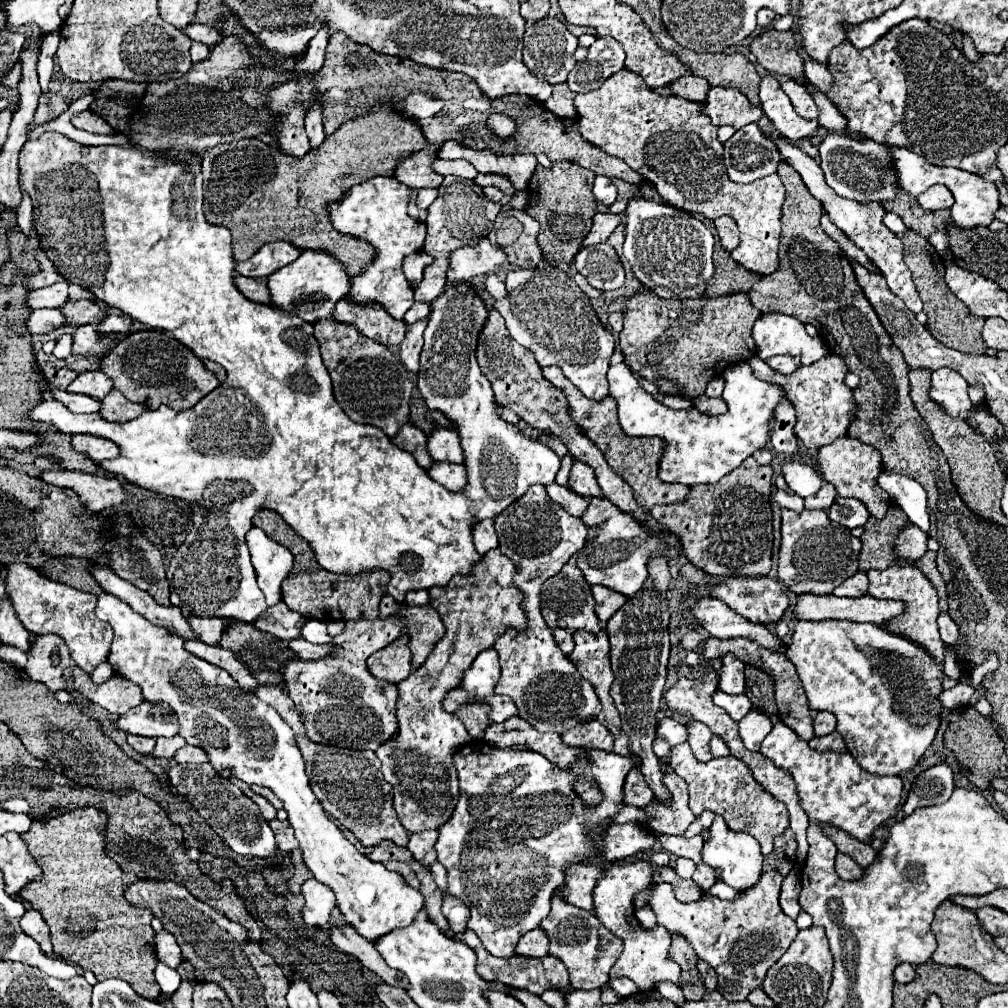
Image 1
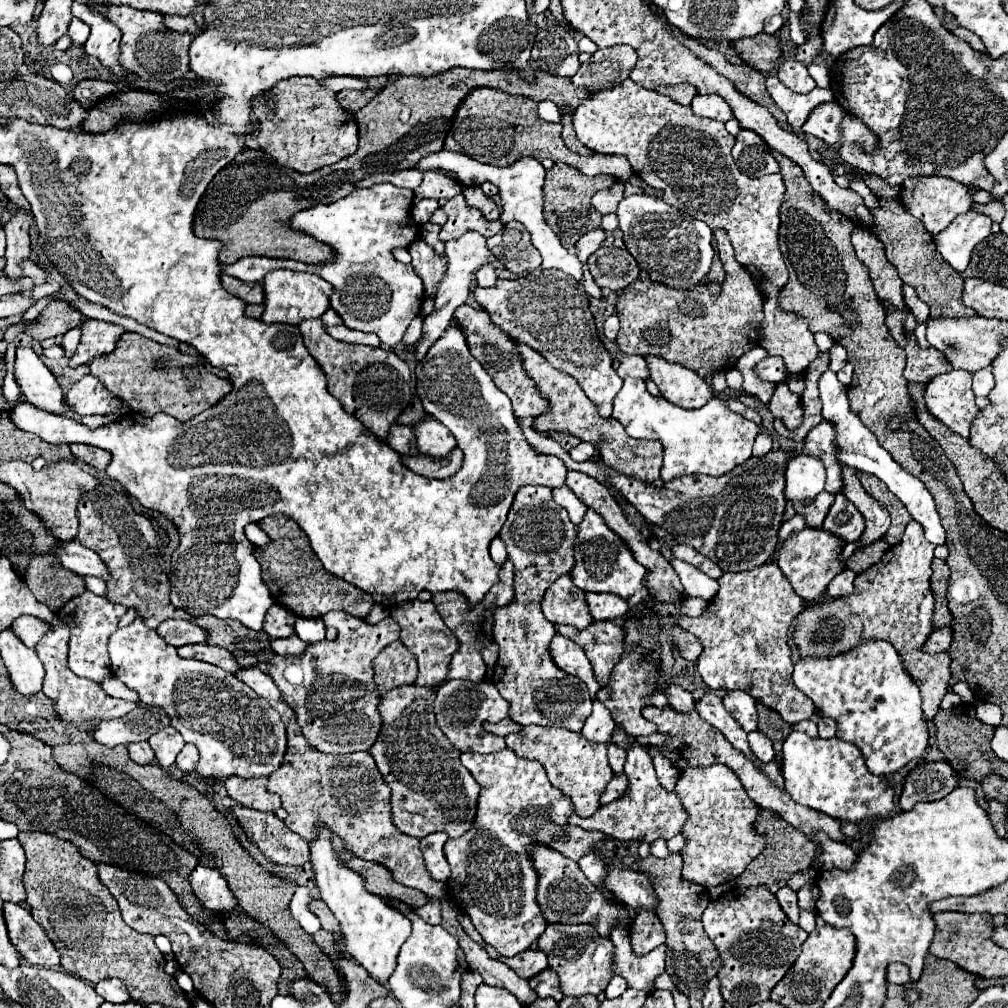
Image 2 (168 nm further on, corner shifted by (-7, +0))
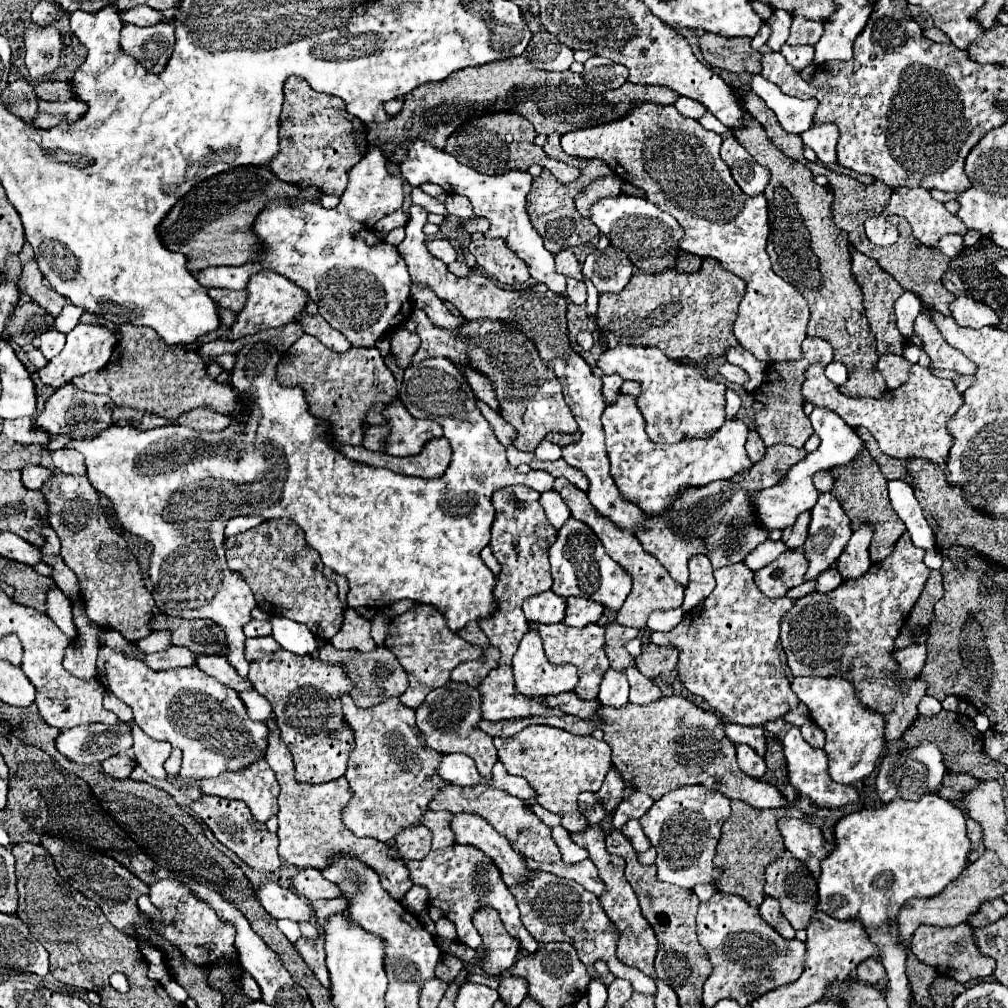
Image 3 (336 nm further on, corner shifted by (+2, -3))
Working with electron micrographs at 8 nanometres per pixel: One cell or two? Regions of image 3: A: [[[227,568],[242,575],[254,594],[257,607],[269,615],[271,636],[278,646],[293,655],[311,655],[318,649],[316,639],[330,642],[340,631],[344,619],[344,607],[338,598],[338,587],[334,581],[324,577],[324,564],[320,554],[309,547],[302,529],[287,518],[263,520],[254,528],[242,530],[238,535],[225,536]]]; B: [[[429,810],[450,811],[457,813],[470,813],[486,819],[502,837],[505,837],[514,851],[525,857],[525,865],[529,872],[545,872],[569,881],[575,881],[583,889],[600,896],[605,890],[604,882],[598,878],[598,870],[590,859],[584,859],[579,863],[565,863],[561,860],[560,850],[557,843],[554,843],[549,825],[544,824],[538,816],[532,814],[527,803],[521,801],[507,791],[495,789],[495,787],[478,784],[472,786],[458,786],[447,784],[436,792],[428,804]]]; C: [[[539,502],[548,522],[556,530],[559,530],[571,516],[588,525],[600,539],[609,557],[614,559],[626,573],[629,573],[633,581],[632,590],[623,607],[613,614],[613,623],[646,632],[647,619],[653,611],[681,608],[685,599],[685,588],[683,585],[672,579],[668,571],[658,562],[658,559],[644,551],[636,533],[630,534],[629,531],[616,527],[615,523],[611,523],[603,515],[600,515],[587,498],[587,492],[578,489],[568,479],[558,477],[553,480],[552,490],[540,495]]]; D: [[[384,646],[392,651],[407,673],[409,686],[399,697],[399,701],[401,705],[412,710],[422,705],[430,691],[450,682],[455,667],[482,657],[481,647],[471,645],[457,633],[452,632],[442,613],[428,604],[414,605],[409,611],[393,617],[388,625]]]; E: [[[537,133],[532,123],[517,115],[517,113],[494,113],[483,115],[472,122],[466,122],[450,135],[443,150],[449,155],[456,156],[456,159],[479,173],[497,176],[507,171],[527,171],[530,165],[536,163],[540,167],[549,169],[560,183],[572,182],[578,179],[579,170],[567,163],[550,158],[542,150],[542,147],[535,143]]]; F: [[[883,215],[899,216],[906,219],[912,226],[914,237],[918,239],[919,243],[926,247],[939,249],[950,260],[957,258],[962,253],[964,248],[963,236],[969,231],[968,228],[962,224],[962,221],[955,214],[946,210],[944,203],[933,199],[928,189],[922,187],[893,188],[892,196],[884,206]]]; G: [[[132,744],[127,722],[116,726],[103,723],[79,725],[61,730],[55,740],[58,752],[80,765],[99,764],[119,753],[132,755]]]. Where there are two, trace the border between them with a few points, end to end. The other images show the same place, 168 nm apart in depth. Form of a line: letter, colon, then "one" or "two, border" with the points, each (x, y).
A: two, border (269, 616), (281, 615), (302, 623), (316, 638)
B: two, border (525, 858), (532, 858), (539, 862), (556, 862), (561, 860)
C: two, border (552, 490), (559, 494), (571, 515)
D: one
E: one
F: two, border (962, 236), (955, 233), (946, 234), (935, 247)
G: one

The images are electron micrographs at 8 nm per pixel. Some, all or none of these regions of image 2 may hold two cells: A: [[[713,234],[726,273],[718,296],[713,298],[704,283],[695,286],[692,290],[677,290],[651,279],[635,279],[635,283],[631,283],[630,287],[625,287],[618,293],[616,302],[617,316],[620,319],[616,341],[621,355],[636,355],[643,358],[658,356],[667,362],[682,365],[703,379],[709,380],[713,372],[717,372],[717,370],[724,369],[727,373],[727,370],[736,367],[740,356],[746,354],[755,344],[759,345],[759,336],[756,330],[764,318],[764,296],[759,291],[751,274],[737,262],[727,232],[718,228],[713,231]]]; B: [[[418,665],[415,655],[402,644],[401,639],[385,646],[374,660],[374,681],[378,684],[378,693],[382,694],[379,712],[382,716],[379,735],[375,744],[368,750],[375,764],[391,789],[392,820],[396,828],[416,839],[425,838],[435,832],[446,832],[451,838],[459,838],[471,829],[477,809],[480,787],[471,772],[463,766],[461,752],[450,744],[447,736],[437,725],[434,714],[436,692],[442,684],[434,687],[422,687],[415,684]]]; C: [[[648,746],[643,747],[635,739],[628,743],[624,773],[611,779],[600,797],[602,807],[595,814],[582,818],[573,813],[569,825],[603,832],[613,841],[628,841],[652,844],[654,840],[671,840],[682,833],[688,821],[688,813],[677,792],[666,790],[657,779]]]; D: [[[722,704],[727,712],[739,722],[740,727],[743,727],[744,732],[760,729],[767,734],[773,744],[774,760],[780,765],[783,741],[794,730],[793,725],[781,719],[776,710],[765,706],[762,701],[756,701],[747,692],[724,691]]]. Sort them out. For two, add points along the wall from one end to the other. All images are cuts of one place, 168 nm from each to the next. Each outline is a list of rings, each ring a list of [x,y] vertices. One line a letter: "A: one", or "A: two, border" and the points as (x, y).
A: one
B: two, border (414, 684), (404, 683), (398, 685), (382, 695)
C: two, border (624, 773), (627, 779), (627, 790), (621, 796), (602, 806)
D: two, border (756, 701), (756, 715), (758, 728)

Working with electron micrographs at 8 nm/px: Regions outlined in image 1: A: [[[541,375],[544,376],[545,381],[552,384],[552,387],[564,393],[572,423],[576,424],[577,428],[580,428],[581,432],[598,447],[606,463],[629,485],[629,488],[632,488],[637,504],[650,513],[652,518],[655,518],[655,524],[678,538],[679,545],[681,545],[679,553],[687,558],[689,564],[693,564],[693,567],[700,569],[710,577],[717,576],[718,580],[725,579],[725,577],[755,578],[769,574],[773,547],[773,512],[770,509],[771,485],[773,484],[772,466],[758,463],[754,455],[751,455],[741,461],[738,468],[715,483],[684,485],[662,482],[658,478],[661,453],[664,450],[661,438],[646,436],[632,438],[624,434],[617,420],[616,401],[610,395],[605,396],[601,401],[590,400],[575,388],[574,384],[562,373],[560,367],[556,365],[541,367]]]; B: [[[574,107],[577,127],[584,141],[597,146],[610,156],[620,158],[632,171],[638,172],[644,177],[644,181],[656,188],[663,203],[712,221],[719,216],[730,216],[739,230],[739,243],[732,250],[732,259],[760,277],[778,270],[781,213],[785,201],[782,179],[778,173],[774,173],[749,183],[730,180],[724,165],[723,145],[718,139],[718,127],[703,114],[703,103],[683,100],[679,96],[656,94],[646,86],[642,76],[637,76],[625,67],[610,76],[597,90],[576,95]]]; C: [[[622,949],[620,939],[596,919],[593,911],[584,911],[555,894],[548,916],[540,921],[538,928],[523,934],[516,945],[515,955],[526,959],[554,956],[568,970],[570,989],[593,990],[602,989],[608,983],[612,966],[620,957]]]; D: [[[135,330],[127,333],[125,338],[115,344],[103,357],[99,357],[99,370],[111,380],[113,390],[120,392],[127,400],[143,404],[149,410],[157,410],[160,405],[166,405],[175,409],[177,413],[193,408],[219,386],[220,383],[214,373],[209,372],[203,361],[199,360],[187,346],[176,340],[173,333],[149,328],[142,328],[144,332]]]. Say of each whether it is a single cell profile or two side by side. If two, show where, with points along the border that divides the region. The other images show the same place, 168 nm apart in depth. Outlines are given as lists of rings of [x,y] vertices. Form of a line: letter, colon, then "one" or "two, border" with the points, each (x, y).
A: two, border (689, 485), (689, 489), (683, 499), (673, 503), (654, 505), (648, 512)
B: one
C: two, border (539, 926), (548, 940), (549, 954)
D: one

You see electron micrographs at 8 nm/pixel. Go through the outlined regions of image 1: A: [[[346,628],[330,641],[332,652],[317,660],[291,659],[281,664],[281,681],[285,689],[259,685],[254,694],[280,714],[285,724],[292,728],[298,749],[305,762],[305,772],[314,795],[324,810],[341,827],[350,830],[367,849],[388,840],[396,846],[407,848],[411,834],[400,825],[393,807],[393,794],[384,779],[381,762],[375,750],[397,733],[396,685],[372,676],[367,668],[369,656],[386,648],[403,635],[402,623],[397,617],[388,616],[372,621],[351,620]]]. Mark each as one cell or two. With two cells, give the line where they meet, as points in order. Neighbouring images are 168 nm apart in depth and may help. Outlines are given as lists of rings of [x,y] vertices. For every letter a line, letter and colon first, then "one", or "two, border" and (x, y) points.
A: two, border (285, 689), (309, 739), (317, 743), (374, 751)

